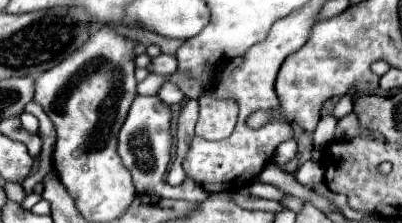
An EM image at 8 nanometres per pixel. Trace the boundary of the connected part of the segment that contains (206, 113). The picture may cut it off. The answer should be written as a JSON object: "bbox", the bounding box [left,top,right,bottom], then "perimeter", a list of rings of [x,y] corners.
{"bbox":[195,91,237,141],"perimeter":[[[205,91],[199,97],[199,105],[201,105],[201,113],[195,127],[195,135],[209,141],[227,139],[233,133],[233,127],[237,123],[235,103],[213,99],[211,93]]]}

